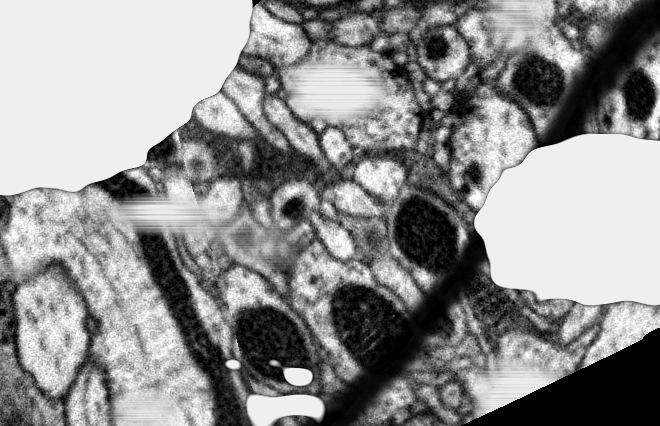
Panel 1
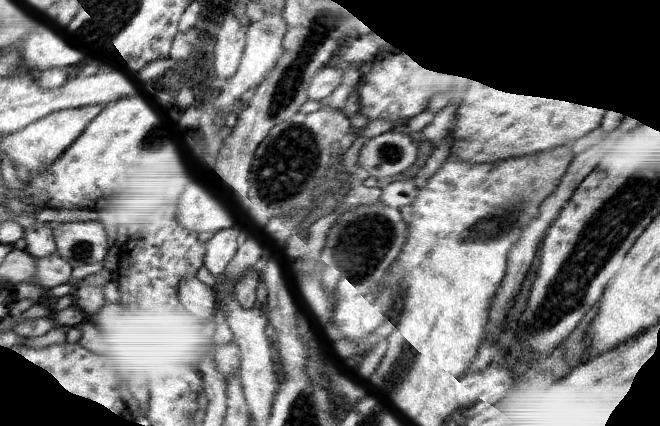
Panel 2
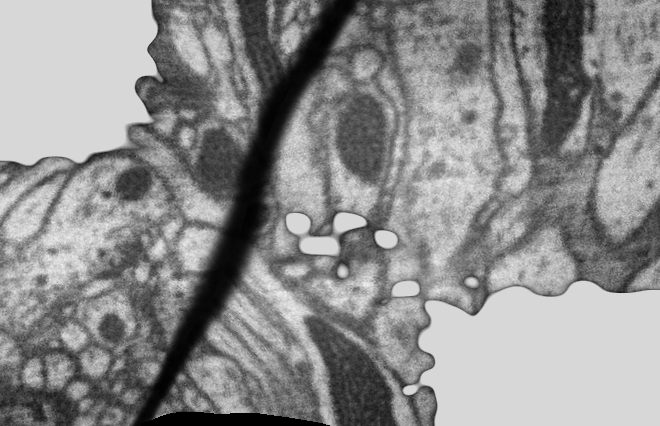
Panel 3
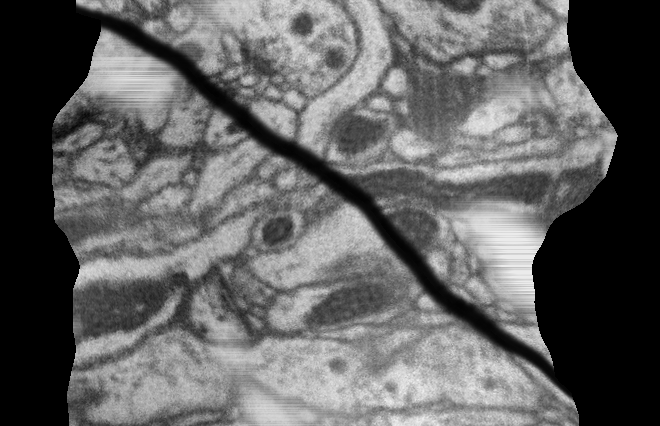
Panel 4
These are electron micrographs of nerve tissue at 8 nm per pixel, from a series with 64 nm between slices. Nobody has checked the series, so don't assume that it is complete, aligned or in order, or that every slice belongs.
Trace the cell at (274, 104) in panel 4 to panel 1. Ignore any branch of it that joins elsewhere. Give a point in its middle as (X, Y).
(381, 176)

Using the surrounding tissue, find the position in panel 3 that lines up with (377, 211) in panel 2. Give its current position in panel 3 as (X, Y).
(352, 87)

